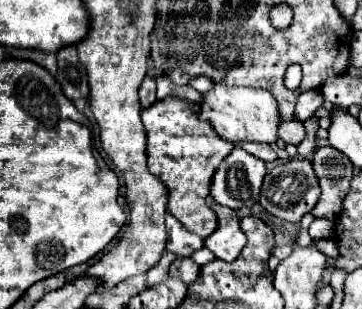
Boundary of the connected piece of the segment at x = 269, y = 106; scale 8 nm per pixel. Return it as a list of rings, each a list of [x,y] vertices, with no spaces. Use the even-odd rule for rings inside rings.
[[[214,84],[210,92],[204,94],[204,102],[200,106],[200,120],[208,120],[220,138],[238,144],[238,142],[278,142],[278,126],[280,112],[276,98],[268,90],[256,88],[228,88],[222,84]]]

